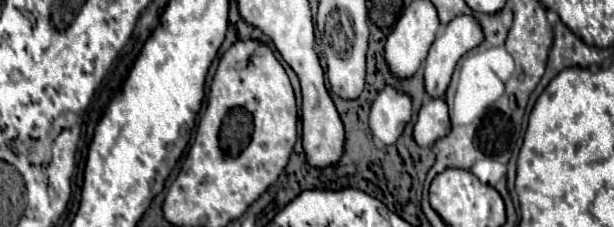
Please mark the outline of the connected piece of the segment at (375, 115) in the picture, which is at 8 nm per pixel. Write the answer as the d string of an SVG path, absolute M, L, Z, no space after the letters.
M386 86L372 102L370 132L382 144L394 144L400 138L410 116L412 116L410 96L398 92L392 86Z

